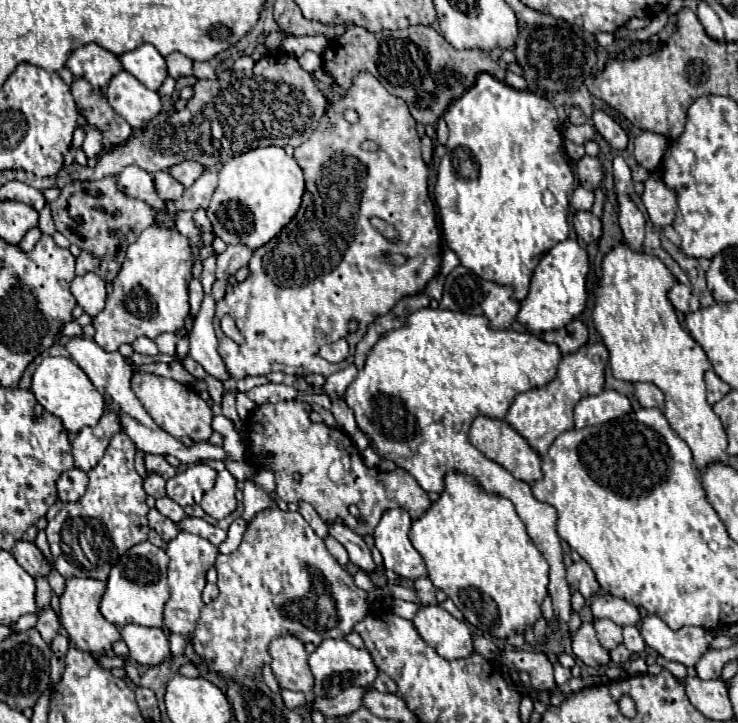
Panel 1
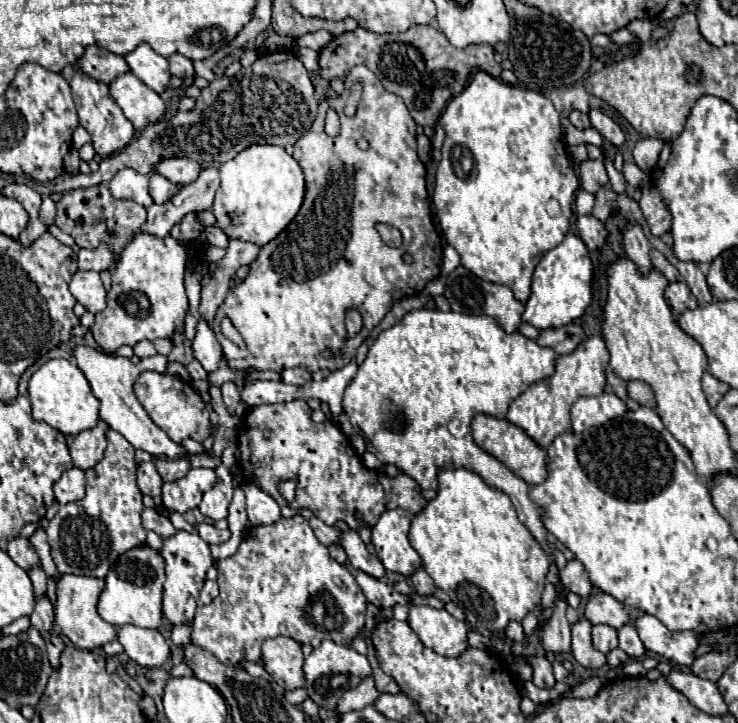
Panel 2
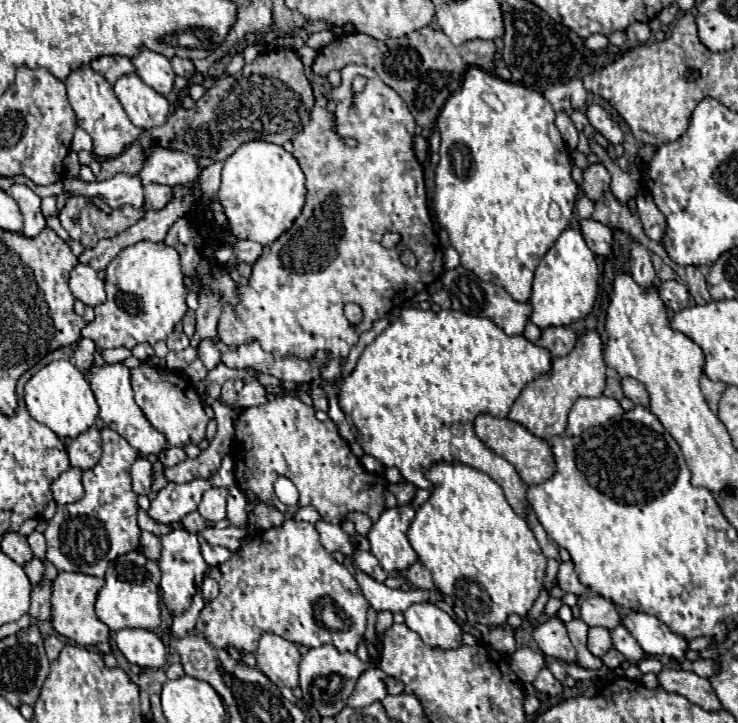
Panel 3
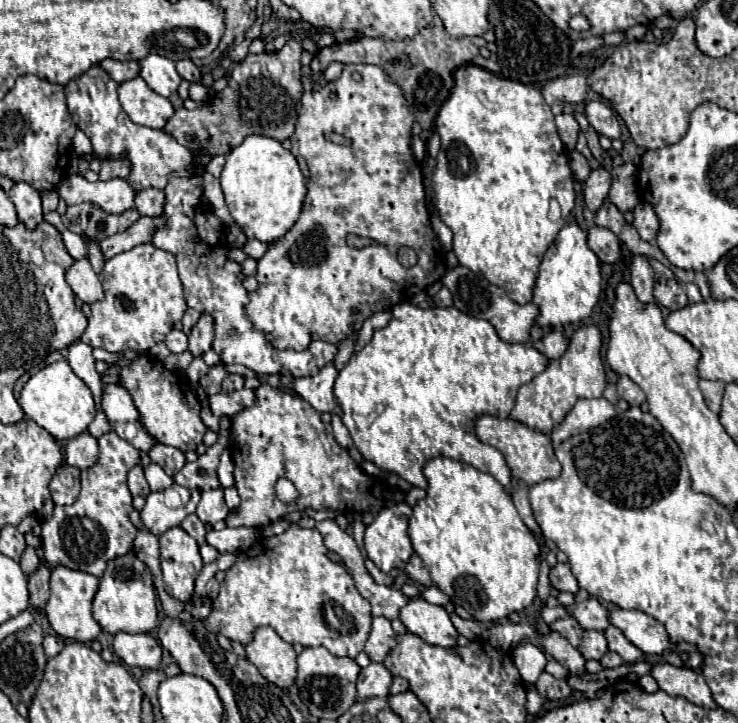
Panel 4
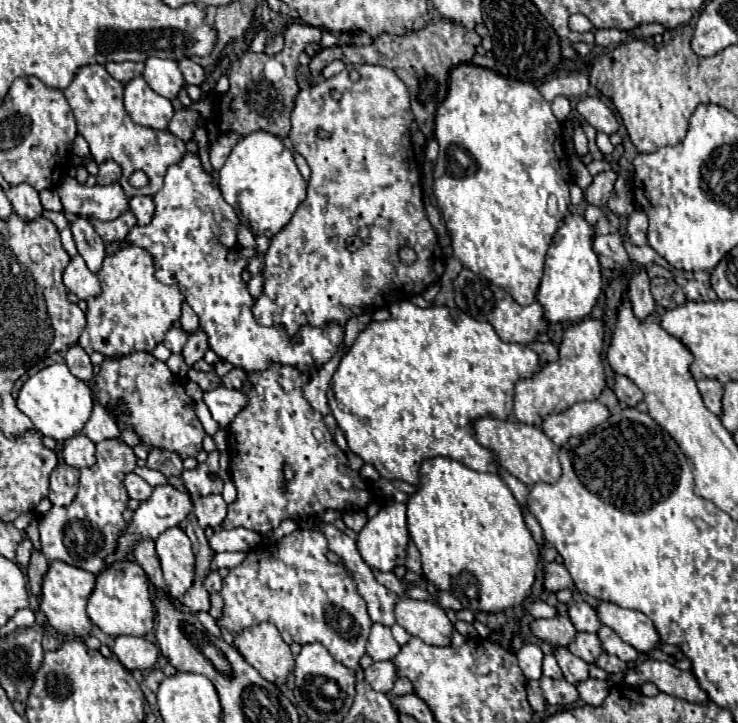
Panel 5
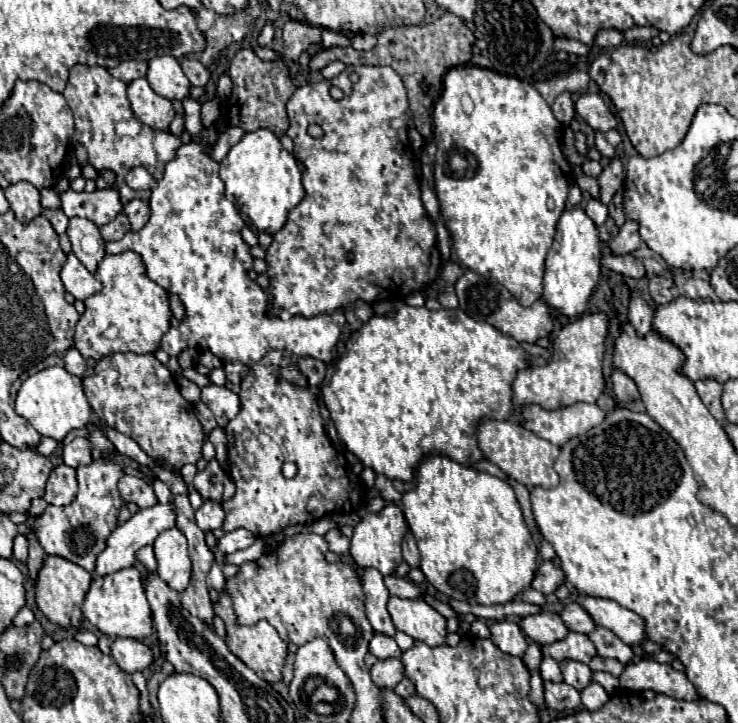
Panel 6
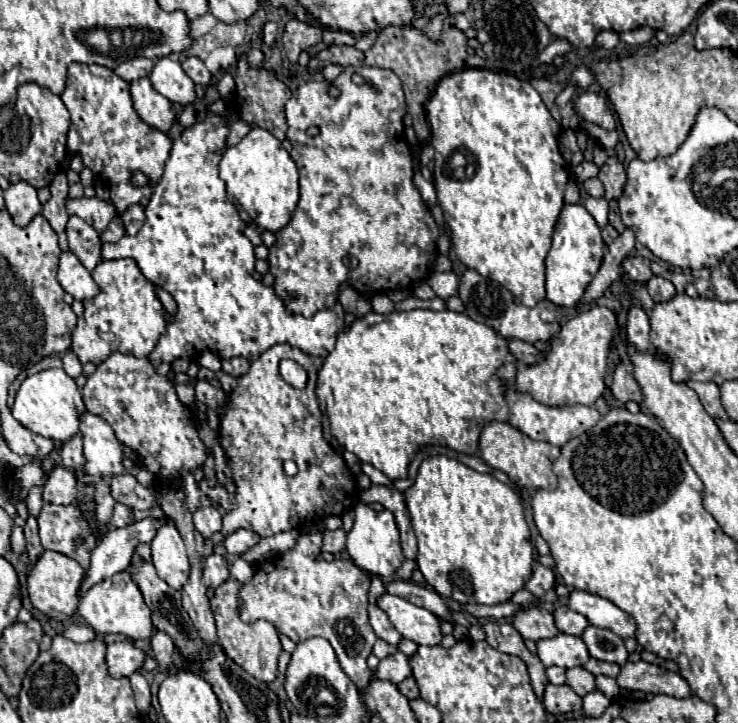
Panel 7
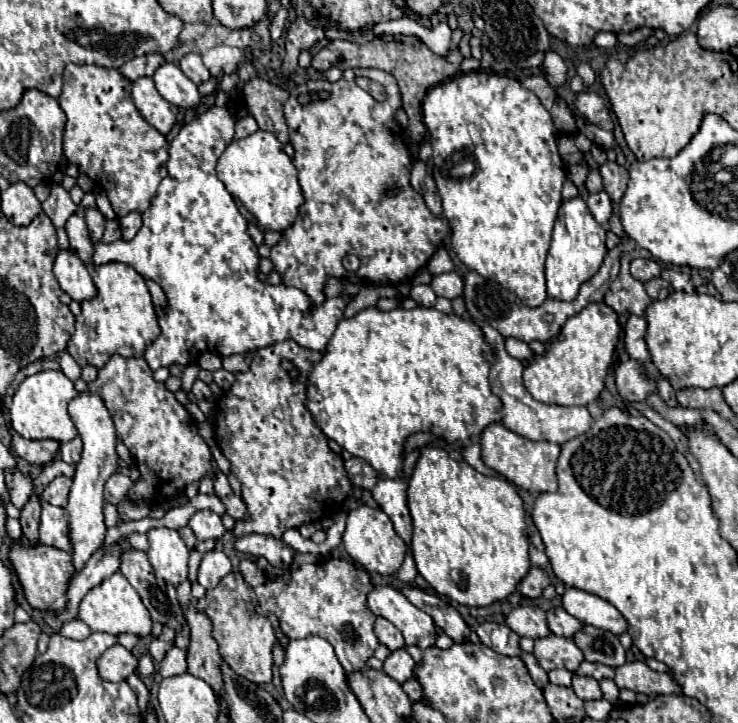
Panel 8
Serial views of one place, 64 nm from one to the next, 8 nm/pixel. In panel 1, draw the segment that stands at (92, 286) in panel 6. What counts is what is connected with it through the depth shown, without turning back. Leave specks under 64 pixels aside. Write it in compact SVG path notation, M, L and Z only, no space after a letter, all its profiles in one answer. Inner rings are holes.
M88 272L84 276L76 276L72 280L70 290L72 290L78 306L82 306L82 310L88 316L94 318L104 308L104 302L106 302L106 282L98 274Z

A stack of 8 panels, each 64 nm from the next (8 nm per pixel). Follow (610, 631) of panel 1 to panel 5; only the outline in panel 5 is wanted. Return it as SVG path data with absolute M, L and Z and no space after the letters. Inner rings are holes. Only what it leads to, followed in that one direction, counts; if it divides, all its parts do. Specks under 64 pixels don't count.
M580 632L574 640L574 644L570 644L568 648L570 648L570 652L578 654L584 662L594 662L596 656L600 656L604 652L600 638L596 634L588 634L588 632Z

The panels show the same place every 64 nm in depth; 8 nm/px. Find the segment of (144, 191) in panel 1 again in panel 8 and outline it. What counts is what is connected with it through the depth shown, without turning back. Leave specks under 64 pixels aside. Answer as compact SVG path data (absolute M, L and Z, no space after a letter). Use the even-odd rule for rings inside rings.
M80 208L78 214L86 220L88 230L90 230L90 238L94 242L98 242L104 234L104 224L106 224L106 218L102 216L102 212L98 208Z

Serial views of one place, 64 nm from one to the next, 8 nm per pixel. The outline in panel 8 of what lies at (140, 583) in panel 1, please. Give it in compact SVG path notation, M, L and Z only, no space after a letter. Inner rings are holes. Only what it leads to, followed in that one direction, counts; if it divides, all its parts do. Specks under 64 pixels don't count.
M122 572L112 574L106 578L102 584L94 586L80 602L78 608L78 618L90 626L92 632L106 632L106 634L134 634L134 636L148 636L152 630L152 620L150 612L142 604L138 592L130 586L126 576Z

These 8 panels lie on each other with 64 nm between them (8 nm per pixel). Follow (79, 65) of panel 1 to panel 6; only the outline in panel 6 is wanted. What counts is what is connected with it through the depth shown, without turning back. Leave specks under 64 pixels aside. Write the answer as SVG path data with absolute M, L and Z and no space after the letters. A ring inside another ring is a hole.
M126 60L126 62L120 62L118 66L110 68L108 72L114 78L118 78L118 80L128 84L128 82L140 78L140 76L146 76L146 70L148 70L148 64L144 60Z

